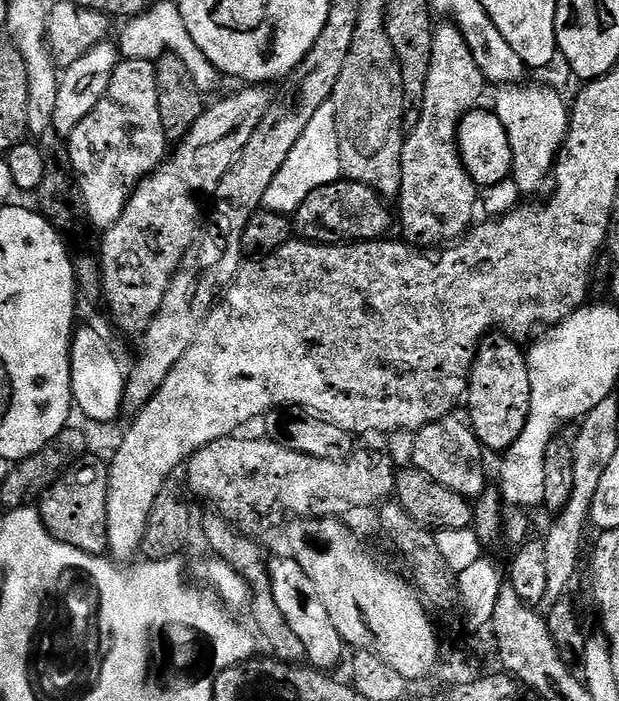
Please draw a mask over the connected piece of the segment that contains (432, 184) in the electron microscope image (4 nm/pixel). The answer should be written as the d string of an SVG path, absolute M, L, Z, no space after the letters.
M444 22L432 33L432 53L430 54L430 74L426 74L424 96L418 101L420 117L416 125L411 125L402 150L402 186L398 203L398 228L404 231L403 239L413 246L428 250L433 246L447 246L460 239L473 227L472 215L478 212L478 185L472 181L470 174L460 161L460 150L456 147L456 135L460 123L466 113L481 103L486 81L482 70L478 70L478 62L474 62L474 54L460 37L455 24Z

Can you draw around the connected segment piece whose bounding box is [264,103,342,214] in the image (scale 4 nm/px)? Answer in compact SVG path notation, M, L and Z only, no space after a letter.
M327 103L320 107L314 118L310 118L310 126L302 130L302 138L298 138L294 150L290 150L290 158L286 158L274 182L270 182L270 190L266 190L264 195L267 211L295 214L298 206L302 206L302 202L306 202L306 198L310 198L318 186L332 184L341 176L336 115L331 103Z

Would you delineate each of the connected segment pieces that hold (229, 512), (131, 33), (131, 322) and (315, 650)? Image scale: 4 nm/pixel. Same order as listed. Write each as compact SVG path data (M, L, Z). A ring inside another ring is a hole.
M233 434L223 436L206 446L202 446L186 462L188 468L188 488L200 500L205 500L208 504L213 504L215 511L223 516L225 520L231 522L232 527L238 532L243 532L245 536L255 537L256 532L268 532L271 528L276 528L280 523L285 523L287 518L344 518L347 512L360 512L363 508L375 509L377 506L391 501L396 491L397 465L392 465L392 460L384 452L360 452L353 451L352 455L344 460L327 460L326 458L314 458L310 454L298 454L298 450L286 450L286 446L278 446L273 440L261 438L261 440L247 440L244 434Z
M153 3L152 7L146 12L133 16L127 21L128 24L120 32L120 40L118 39L118 47L121 57L125 60L150 60L157 61L165 53L169 52L178 58L187 59L186 48L190 47L190 67L192 69L192 77L194 82L199 86L201 92L211 94L216 88L216 80L218 73L213 64L208 61L206 54L202 54L202 50L195 48L194 38L190 38L190 30L186 30L186 22L182 22L182 14L180 13L179 3L160 4Z
M244 86L241 88L244 88L244 89L242 89L241 92L237 94L237 96L228 96L225 98L225 100L218 101L217 104L209 103L207 107L205 107L204 112L198 118L198 122L194 122L194 126L190 126L190 130L188 131L188 133L185 134L185 136L183 136L180 139L180 141L178 141L175 147L171 149L170 155L167 157L167 159L165 159L164 163L161 164L159 168L156 168L153 172L151 172L151 174L149 174L149 176L146 177L146 179L141 184L139 184L138 187L134 189L134 191L132 192L132 197L130 197L130 199L128 199L128 201L126 202L126 210L122 210L122 218L118 218L118 222L114 222L114 226L110 226L103 233L104 241L101 242L100 248L98 247L98 255L100 257L100 269L102 270L102 282L104 283L104 294L103 294L102 300L103 300L103 303L105 302L108 303L108 308L110 311L112 311L113 322L116 323L117 326L120 327L121 330L124 332L136 332L136 334L142 334L148 328L148 324L154 318L154 314L162 306L162 298L166 294L166 290L168 289L168 283L172 281L172 275L175 274L176 268L182 262L182 258L184 257L184 255L188 253L189 248L191 248L192 245L195 244L198 239L198 231L196 232L196 223L198 223L200 220L200 208L198 205L196 205L196 195L198 195L199 192L208 192L208 194L215 193L217 186L220 185L220 183L222 182L222 178L226 174L226 170L230 170L230 166L234 166L234 162L238 158L238 154L242 154L242 146L246 146L246 142L250 142L250 138L254 135L254 130L258 130L258 122L262 122L262 118L266 114L266 110L268 109L268 107L272 105L274 96L273 96L273 93L270 94L267 92L269 90L267 87Z
M291 555L272 556L268 561L268 573L274 586L274 602L278 602L278 610L286 617L286 622L293 628L294 635L302 641L304 647L304 660L317 670L336 670L343 658L346 656L346 645L342 634L338 634L334 622L318 595L318 590L310 578L306 578L306 570L298 566Z

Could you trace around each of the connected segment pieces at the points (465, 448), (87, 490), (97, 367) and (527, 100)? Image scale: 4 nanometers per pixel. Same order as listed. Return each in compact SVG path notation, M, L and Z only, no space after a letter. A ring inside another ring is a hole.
M455 415L446 416L419 429L415 433L416 441L412 444L410 464L422 474L434 478L434 482L446 486L446 490L454 490L454 494L479 498L489 487L488 476L484 473L486 450L471 427L463 419L456 419Z
M88 463L69 468L58 482L54 482L45 490L38 501L38 507L46 530L55 540L66 546L74 546L74 550L99 556L108 552L106 522L108 469L103 463L101 465Z
M83 326L77 327L72 333L72 349L70 350L70 382L72 383L72 402L77 413L81 412L88 420L93 420L96 424L108 424L111 420L116 420L120 416L120 411L125 411L126 405L124 403L124 386L126 383L126 368L120 365L118 357L112 353L112 348L108 345L108 340L99 332L96 328L83 328Z
M504 86L499 89L500 92L496 96L496 105L494 111L498 119L502 122L502 126L506 126L506 134L510 138L510 150L512 151L512 175L511 179L515 180L521 193L528 194L528 192L536 191L544 182L544 179L549 179L550 173L553 171L554 165L560 155L561 148L564 147L564 137L568 135L568 117L570 115L569 105L564 104L564 100L552 88L524 88L525 86Z

